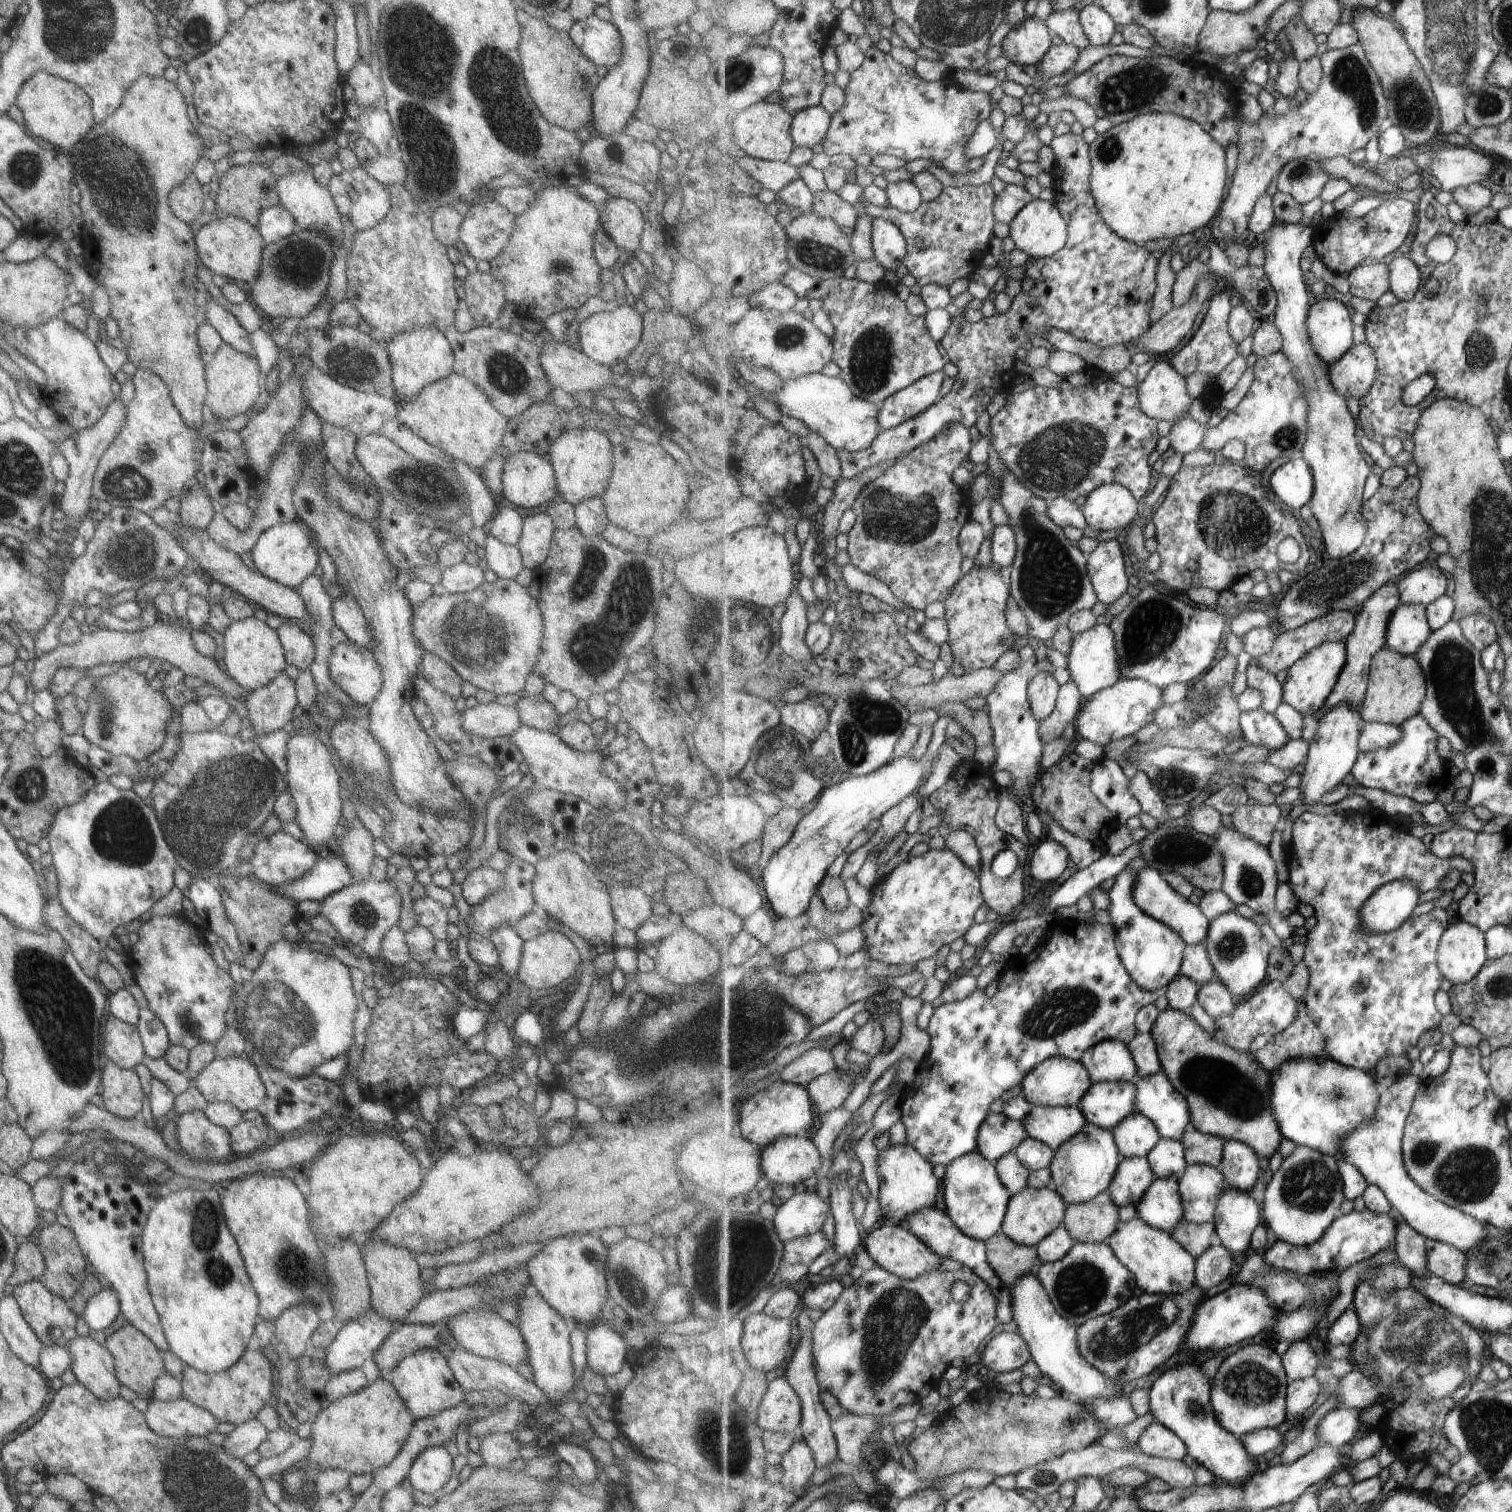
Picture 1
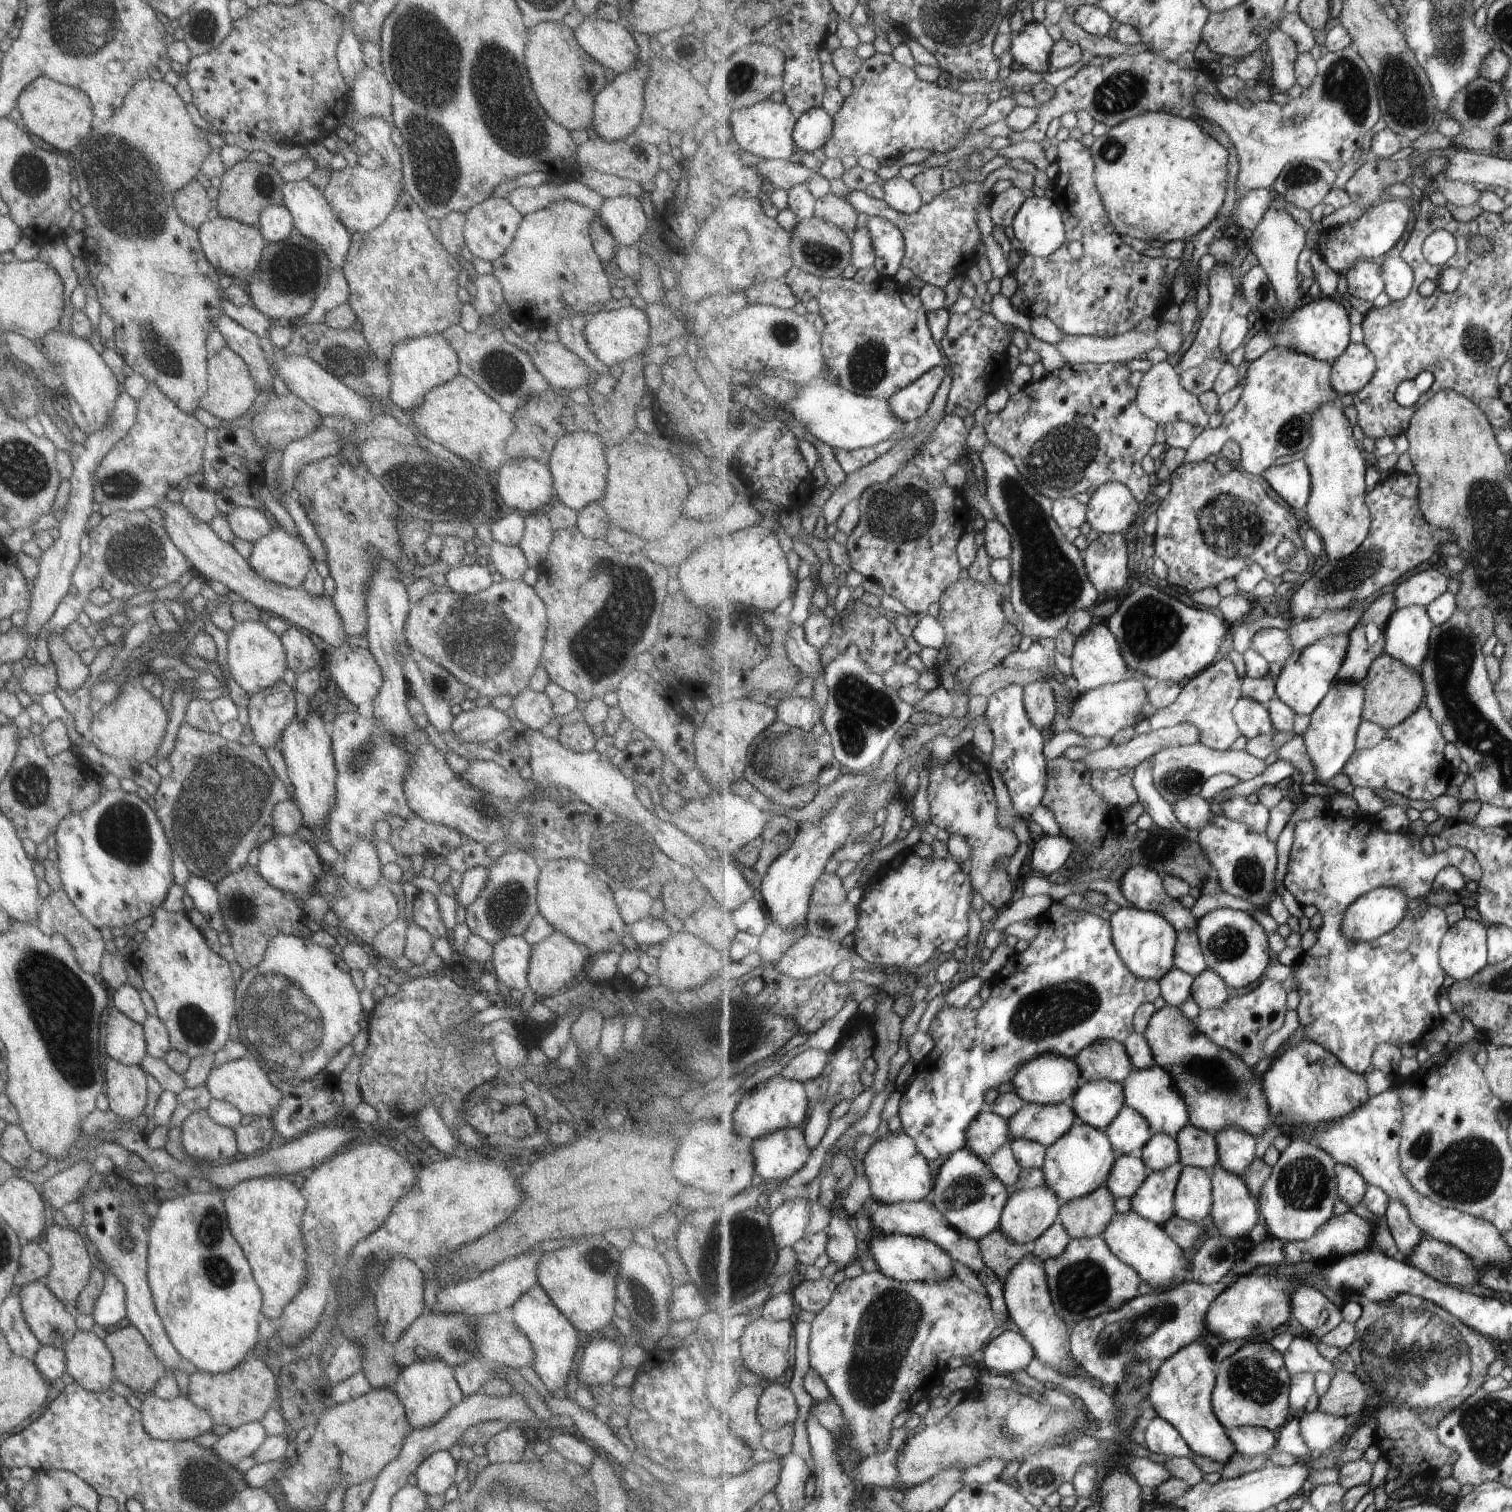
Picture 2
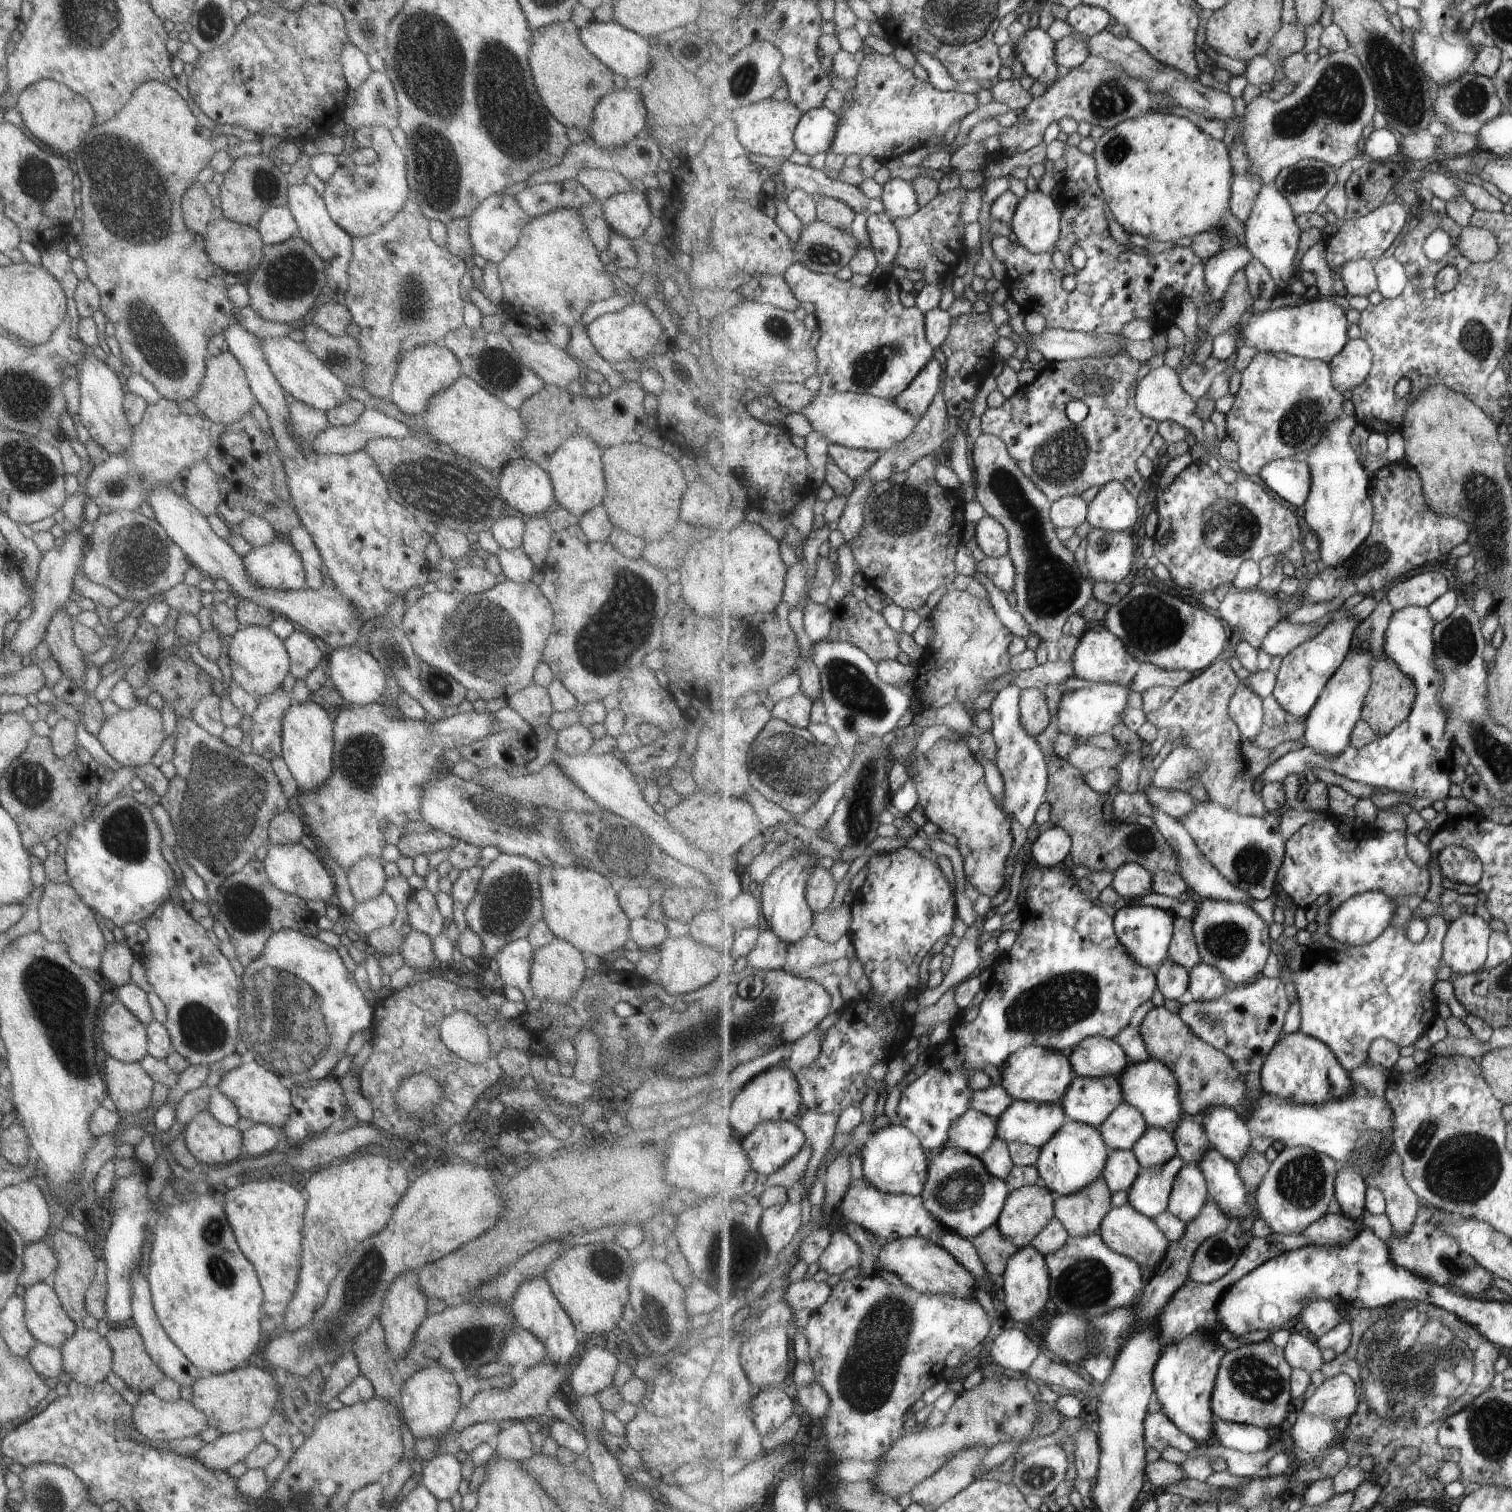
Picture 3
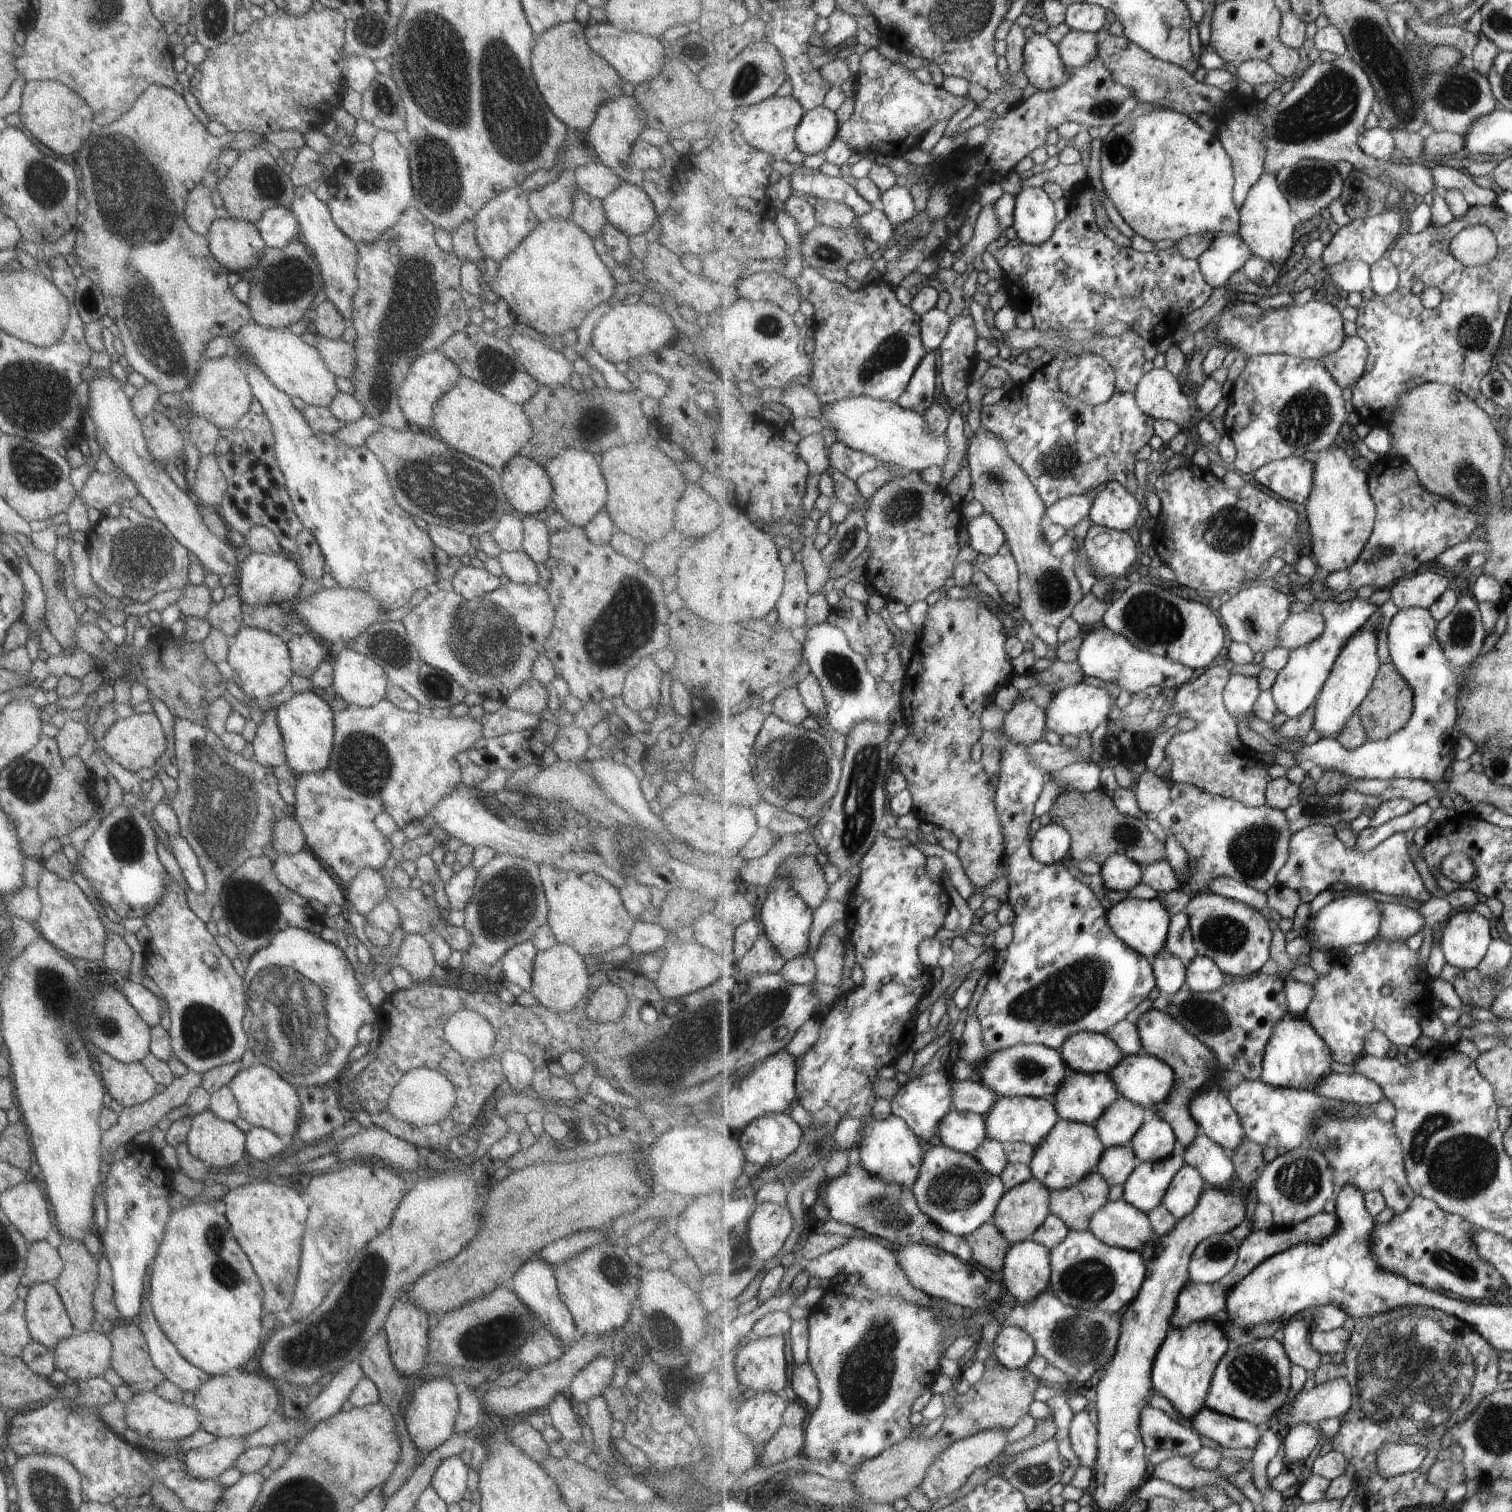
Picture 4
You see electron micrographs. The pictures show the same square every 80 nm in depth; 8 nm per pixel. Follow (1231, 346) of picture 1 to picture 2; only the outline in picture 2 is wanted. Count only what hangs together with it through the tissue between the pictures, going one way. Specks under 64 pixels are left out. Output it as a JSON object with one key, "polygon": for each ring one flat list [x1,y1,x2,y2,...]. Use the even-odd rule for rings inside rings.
{"polygon":[[1217,262,1215,266,1209,271,1208,278,1208,290,1210,297,1210,306,1207,309,1200,320,1200,327,1196,338,1193,341,1190,348,1185,352,1176,368,1179,372,1187,370,1187,368,1193,368,1203,364,1205,360,1217,359,1222,362,1226,362,1227,357,1220,349,1221,335,1223,335,1225,324,1228,322,1230,317,1233,315,1231,308,1233,308,1233,300,1235,300,1235,294,1237,294,1237,283,1236,283,1236,265,1227,264,1225,262]]}

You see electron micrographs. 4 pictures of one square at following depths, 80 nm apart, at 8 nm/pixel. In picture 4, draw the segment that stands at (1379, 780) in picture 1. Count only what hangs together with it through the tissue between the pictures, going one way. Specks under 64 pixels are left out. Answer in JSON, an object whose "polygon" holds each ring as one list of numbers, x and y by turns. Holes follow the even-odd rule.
{"polygon":[[1407,607,1400,609,1391,620,1387,630,1389,654,1392,663,1397,667,1401,676,1408,680,1414,692,1414,713,1405,728,1392,734,1387,740,1369,741,1358,749,1349,750,1339,742,1329,737,1321,738,1314,745,1307,745,1293,754,1297,763,1311,760,1323,770,1342,770,1344,778,1351,775,1357,779,1387,779,1387,778,1415,778,1429,782,1435,789,1446,788,1444,776,1450,770,1455,758,1455,743,1458,739,1456,722,1458,719,1458,696,1460,695,1460,678,1456,676,1454,664,1448,657,1444,646,1437,634,1438,620,1425,607]]}

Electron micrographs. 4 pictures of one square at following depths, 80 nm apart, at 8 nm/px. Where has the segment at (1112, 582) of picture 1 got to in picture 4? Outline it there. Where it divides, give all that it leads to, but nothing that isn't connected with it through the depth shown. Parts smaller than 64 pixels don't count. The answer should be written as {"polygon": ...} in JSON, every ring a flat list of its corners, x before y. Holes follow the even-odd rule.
{"polygon":[[1093,524,1083,543,1098,575,1125,577,1129,567,1138,562,1139,546,1135,532]]}

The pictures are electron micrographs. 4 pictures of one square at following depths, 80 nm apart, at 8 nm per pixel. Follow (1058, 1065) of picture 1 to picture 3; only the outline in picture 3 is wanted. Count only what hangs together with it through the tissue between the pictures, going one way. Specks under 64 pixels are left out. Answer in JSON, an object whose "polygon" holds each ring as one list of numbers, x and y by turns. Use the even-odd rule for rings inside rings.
{"polygon":[[1043,1045,1020,1048,1020,1051,1007,1059,1007,1064,1000,1073,1001,1086,1005,1087,1014,1100,1035,1101,1041,1105,1062,1102,1065,1092,1077,1076,1067,1053,1057,1052]]}

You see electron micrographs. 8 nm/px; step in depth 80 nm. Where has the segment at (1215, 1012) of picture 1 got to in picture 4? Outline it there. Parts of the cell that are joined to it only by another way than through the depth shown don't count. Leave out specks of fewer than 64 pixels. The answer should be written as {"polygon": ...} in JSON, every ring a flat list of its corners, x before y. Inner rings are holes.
{"polygon":[[1198,954,1187,964,1186,983,1198,993,1218,991,1225,984,1225,973,1212,958]]}

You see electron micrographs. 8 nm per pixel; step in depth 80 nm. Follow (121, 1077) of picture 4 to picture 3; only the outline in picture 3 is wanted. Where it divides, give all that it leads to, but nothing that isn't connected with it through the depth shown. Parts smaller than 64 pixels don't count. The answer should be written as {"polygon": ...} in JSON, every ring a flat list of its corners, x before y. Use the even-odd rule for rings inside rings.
{"polygon":[[109,1055,103,1062,107,1096,119,1113,142,1111,149,1106,153,1079,139,1063,124,1063]]}

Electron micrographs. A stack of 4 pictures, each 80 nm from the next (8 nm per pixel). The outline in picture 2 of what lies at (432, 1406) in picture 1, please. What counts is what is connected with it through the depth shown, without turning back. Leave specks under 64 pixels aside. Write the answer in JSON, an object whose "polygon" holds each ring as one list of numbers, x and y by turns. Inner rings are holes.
{"polygon":[[437,1357,413,1361,401,1368,392,1390,404,1408,409,1430,422,1429,435,1424,463,1398,453,1378,452,1368]]}

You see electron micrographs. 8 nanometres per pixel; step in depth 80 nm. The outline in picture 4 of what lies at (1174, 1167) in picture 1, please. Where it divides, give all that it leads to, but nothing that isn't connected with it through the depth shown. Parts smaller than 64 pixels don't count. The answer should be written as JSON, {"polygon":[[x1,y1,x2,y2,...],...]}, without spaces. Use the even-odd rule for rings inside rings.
{"polygon":[[1149,1116,1130,1143,1141,1162,1159,1162,1178,1153,1179,1142,1167,1120]]}

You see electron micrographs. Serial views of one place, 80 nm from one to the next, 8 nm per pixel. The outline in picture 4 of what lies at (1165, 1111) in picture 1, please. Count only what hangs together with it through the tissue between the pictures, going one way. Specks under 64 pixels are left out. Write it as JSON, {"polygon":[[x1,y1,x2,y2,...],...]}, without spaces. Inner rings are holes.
{"polygon":[[1145,1050,1137,1054,1125,1055,1117,1068,1110,1072,1110,1076,1121,1095,1133,1102,1142,1104,1149,1110,1150,1116,1157,1114,1157,1117,1162,1118,1162,1115,1159,1115,1154,1108,1164,1103,1171,1096,1173,1087,1176,1086,1176,1074,1164,1060,1150,1055]]}

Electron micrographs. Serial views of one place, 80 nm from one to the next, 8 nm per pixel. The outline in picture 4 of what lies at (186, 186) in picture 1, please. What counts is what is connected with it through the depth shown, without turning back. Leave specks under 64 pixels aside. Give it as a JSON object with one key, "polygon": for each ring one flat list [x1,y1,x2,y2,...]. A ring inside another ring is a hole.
{"polygon":[[197,183,184,198,182,215,185,224,195,233,205,237,208,226,215,219,215,207,211,203,211,189]]}

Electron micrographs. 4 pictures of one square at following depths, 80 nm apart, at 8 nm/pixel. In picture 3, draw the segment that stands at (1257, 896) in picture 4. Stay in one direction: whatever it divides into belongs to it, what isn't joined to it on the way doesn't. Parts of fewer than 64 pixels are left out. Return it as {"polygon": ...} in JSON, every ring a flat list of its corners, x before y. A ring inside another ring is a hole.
{"polygon":[[1153,810,1153,820,1155,826,1163,833,1163,836,1168,840,1171,848,1176,852,1179,870,1178,872,1187,882,1188,886,1193,889,1201,898,1217,899,1222,901,1233,901,1236,903,1245,903,1253,900,1240,886,1231,882,1226,876,1223,876,1210,862,1208,858,1203,856,1200,848,1195,844,1194,838,1185,830,1179,819,1172,817,1166,812]]}

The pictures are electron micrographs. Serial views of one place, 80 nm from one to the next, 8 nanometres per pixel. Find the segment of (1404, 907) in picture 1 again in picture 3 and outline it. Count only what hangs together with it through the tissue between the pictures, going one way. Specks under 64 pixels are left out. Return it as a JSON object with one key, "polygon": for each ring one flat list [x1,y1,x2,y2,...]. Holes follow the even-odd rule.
{"polygon":[[1367,891,1346,900,1341,906,1330,911,1329,918,1325,923,1326,933,1330,938,1338,942,1345,942,1353,947,1358,945,1369,945,1378,936,1381,936,1387,927,1392,926,1396,907,1393,898,1381,891]]}

